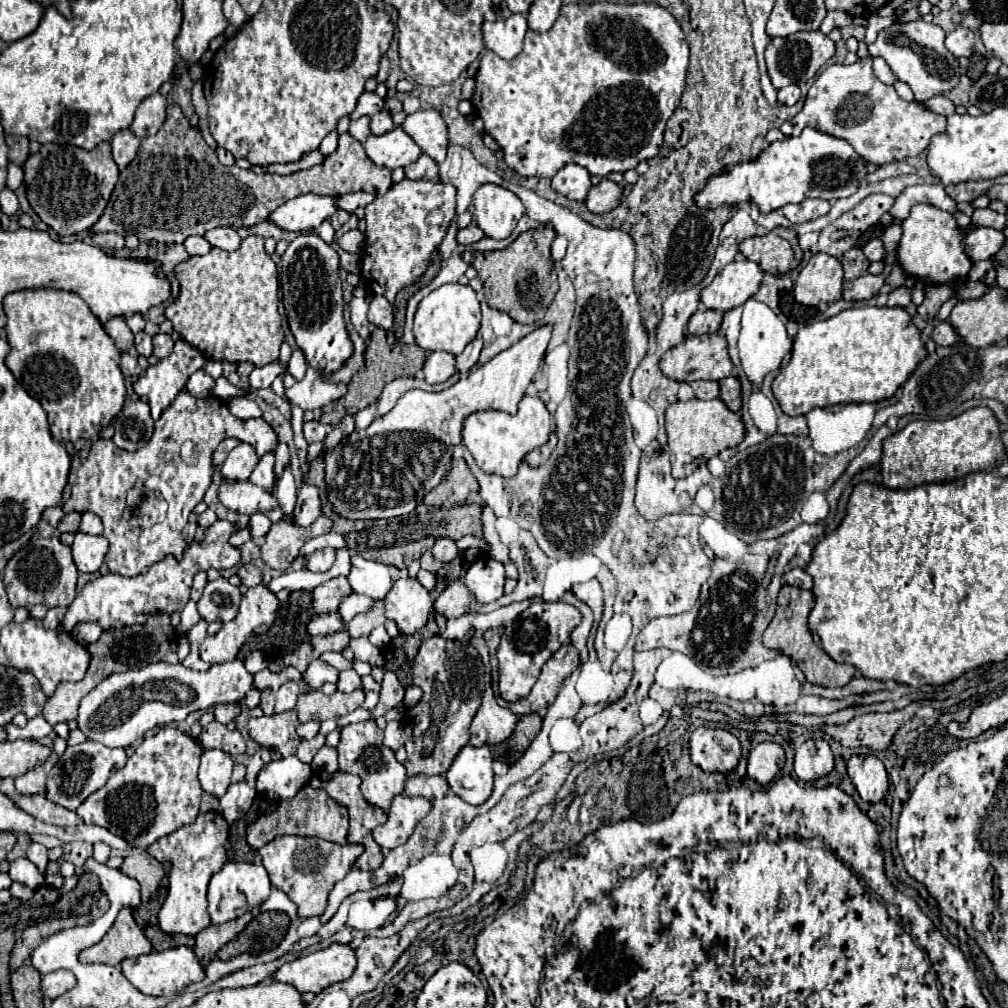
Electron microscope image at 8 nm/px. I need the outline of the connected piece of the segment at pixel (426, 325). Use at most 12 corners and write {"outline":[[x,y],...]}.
{"outline":[[442,285],[414,315],[424,351],[460,355],[480,329],[470,285]]}

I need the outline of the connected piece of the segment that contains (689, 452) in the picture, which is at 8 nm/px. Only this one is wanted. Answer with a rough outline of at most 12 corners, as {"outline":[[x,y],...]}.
{"outline":[[722,399],[666,409],[672,475],[744,439]]}

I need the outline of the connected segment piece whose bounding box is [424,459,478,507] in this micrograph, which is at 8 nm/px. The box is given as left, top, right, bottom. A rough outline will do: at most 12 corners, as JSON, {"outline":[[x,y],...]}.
{"outline":[[466,461],[452,469],[424,495],[426,507],[462,505],[478,489]]}

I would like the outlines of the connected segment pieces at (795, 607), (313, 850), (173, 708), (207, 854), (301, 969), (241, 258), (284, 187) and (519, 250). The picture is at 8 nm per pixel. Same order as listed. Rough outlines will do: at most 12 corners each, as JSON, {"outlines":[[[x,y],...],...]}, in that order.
{"outlines":[[[784,585],[764,647],[788,655],[814,685],[856,675],[832,661],[808,629],[812,591]],[[276,837],[258,849],[270,883],[320,917],[362,845]],[[240,659],[112,673],[82,701],[78,729],[106,747],[196,709],[244,699]],[[216,811],[158,839],[172,863],[158,913],[164,933],[210,925],[206,887],[226,863]],[[332,943],[284,963],[272,979],[300,993],[346,981],[354,951]],[[262,237],[174,267],[166,307],[208,359],[278,359],[278,269]],[[168,105],[90,233],[184,243],[390,187],[348,133],[294,175],[226,167]],[[554,229],[520,233],[500,251],[462,253],[484,301],[536,323],[558,281]]]}

